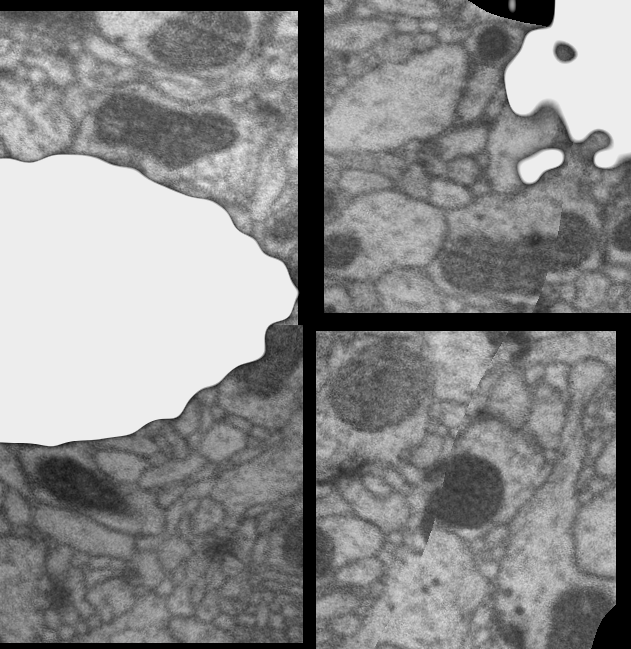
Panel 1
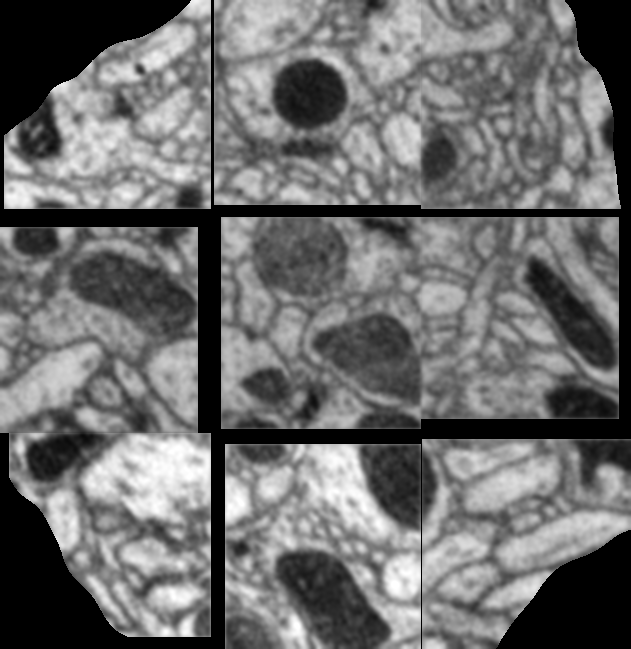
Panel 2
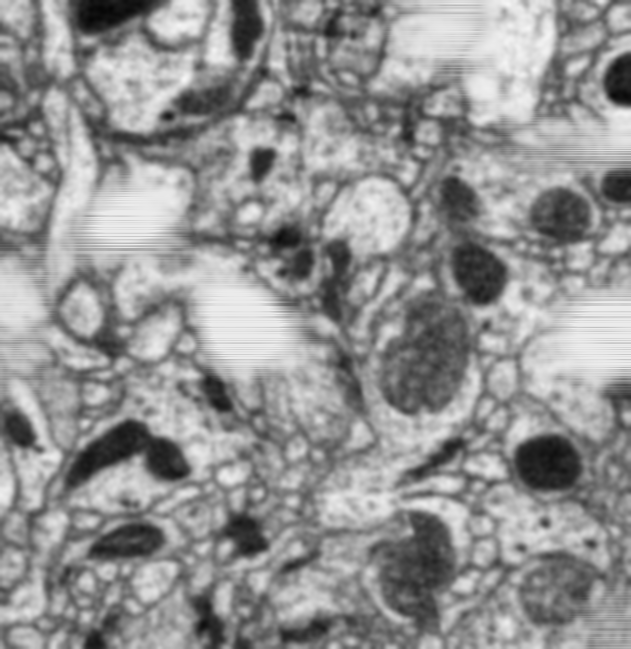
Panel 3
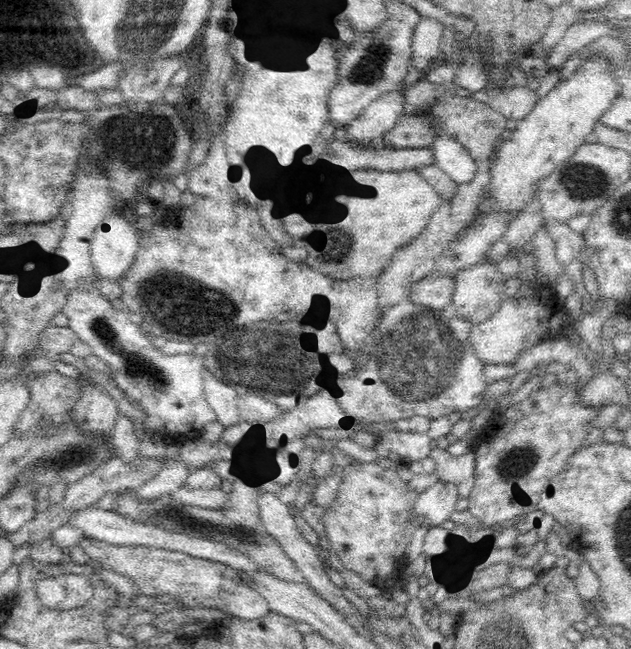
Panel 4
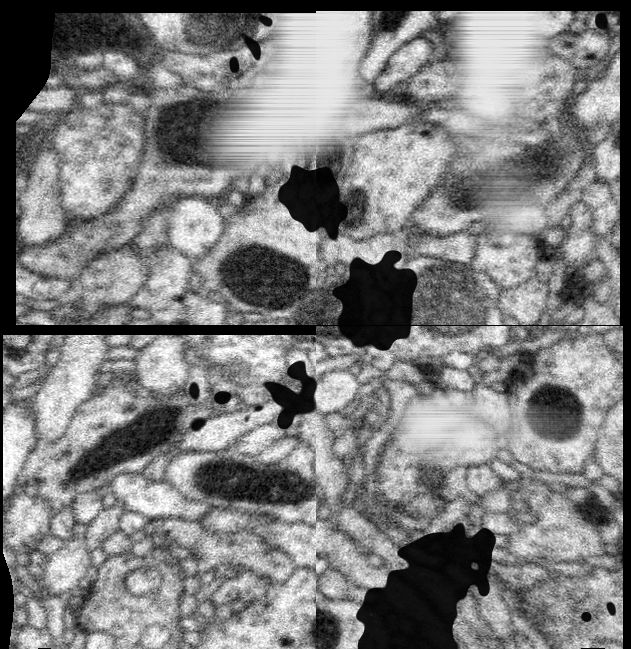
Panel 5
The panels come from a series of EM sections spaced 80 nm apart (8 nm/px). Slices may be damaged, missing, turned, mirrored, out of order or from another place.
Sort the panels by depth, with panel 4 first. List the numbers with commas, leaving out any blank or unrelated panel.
4, 5, 2, 1, 3

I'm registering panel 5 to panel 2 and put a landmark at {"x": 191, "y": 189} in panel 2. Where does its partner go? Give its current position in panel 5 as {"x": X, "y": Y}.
{"x": 560, "y": 265}

